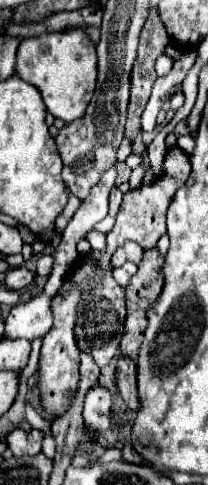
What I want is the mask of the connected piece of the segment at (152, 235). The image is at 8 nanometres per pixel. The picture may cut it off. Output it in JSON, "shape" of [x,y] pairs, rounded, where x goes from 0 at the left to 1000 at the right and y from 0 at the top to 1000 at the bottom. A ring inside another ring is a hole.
{"shape":[[[832,305],[803,313],[793,326],[793,363],[755,375],[736,375],[726,384],[688,384],[678,392],[620,392],[591,404],[591,421],[582,433],[563,441],[563,462],[553,470],[514,482],[514,515],[505,520],[438,520],[438,528],[457,528],[457,536],[476,540],[476,569],[457,569],[457,581],[476,581],[495,573],[495,561],[524,561],[534,548],[534,524],[601,499],[601,495],[649,495],[678,511],[736,511],[755,503],[755,495],[803,478],[793,470],[793,441],[803,429],[841,404],[841,396],[899,375],[918,359],[918,334],[909,322],[870,309],[870,305]]]}

